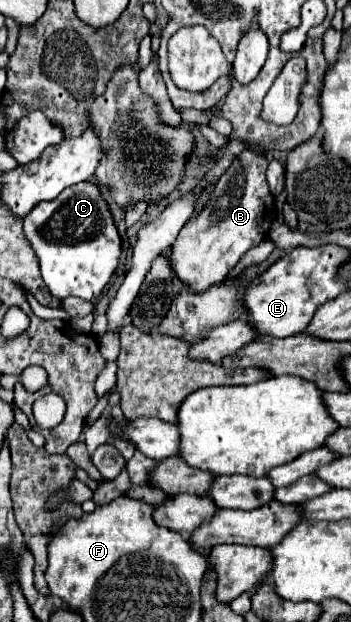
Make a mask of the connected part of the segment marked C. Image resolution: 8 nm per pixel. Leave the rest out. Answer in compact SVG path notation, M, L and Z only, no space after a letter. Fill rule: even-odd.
M90 180L74 184L58 198L34 206L24 218L24 234L34 246L48 290L60 300L68 296L90 302L100 298L120 264L122 238L100 186Z

